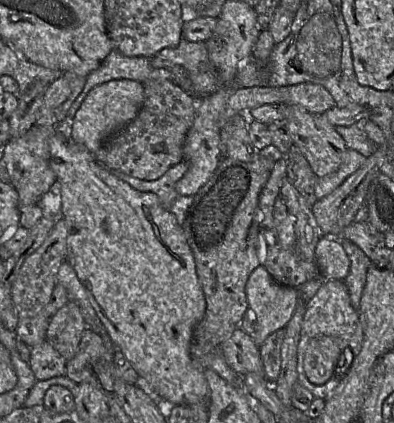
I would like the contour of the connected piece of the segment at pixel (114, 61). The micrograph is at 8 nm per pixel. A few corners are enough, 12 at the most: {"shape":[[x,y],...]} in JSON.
{"shape":[[113,49],[87,76],[72,103],[71,123],[94,87],[117,79],[145,83],[171,73],[151,66],[151,58],[128,57]]}

